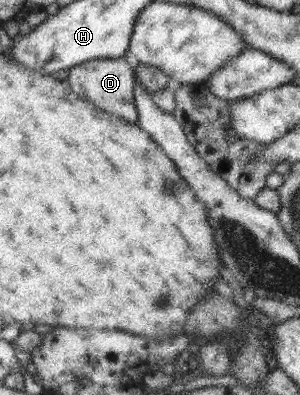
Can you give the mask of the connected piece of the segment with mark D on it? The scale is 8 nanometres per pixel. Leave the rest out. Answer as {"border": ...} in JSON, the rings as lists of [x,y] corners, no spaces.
{"border":[[[128,57],[84,61],[69,69],[67,85],[79,97],[93,102],[99,109],[118,115],[136,124],[138,113],[134,102],[134,84],[137,83],[134,63]]]}

